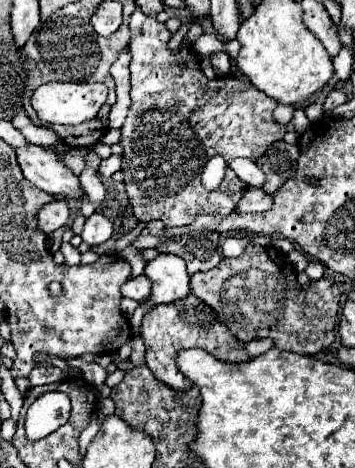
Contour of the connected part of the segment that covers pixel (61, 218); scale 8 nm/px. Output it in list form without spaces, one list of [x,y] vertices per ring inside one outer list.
[[[53,200],[39,210],[39,214],[37,214],[39,224],[37,226],[41,232],[51,234],[57,228],[65,226],[69,222],[69,216],[71,216],[71,210],[69,210],[67,200]]]

